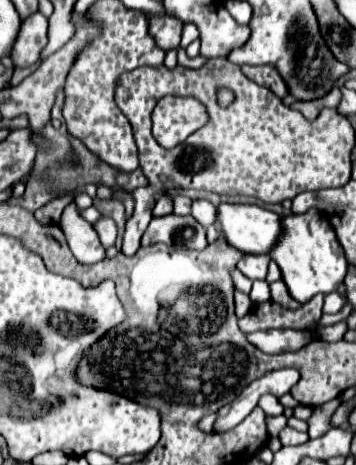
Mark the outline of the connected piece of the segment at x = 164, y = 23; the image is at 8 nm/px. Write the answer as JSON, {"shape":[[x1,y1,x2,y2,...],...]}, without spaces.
{"shape":[[162,16,162,18,148,18,150,20,150,34,154,36,156,44,162,50,172,50,180,46,180,36,182,36,182,22,172,16]]}

